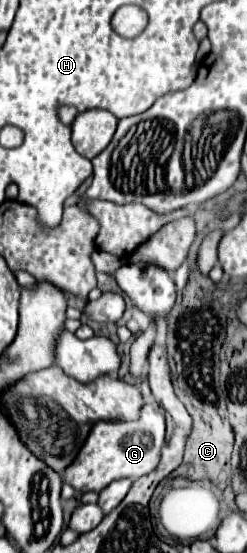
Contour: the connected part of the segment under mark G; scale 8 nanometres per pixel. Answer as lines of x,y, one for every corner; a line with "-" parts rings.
157,402
145,404
141,408
141,416
133,422
97,422
91,428
91,434
87,438
87,442
83,444
79,458
75,458
75,462
65,470
65,482
69,482
75,490
79,492
101,492
109,482
117,480
117,478
139,478
145,476
149,472
153,472
159,464
161,458
161,446
165,442
165,414
163,408

